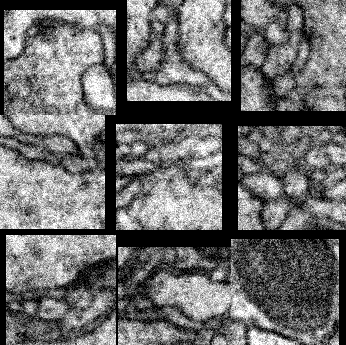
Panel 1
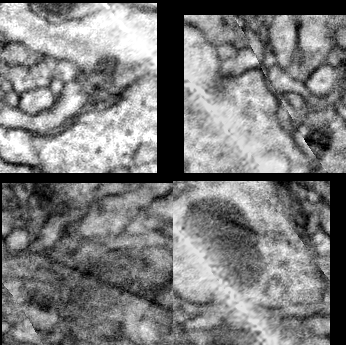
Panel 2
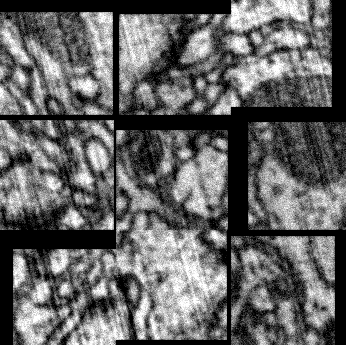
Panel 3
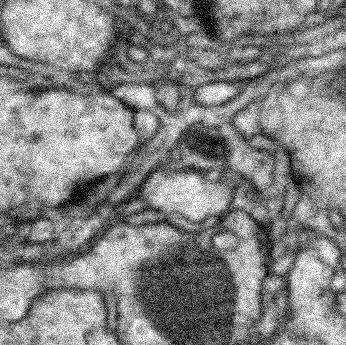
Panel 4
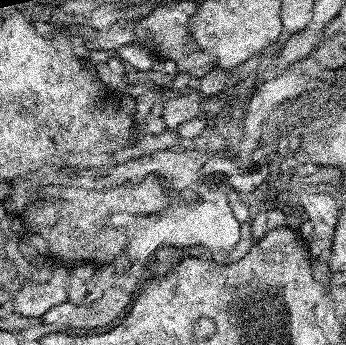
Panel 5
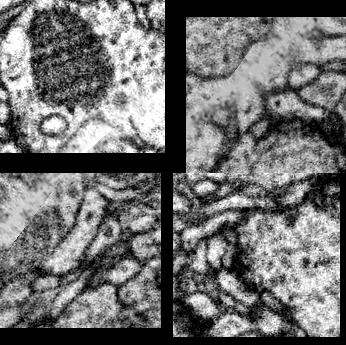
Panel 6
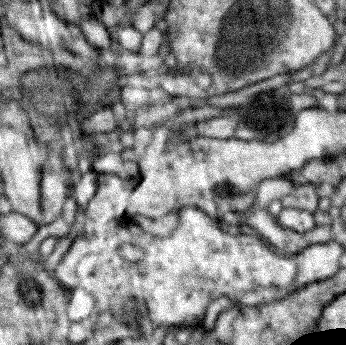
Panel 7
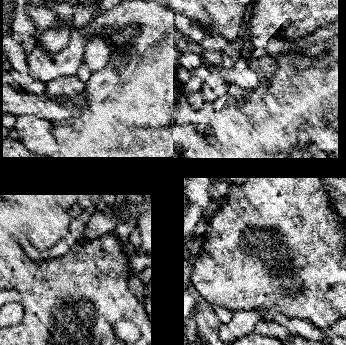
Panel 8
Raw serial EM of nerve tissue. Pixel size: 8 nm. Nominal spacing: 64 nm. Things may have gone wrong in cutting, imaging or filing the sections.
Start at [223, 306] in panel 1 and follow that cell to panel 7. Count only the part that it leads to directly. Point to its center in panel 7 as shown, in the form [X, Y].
[222, 176]

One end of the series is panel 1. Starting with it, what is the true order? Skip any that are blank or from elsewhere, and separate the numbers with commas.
1, 4, 3, 6, 5, 8, 2, 7

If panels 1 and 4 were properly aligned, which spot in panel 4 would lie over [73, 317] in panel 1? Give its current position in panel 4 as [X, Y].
[69, 237]

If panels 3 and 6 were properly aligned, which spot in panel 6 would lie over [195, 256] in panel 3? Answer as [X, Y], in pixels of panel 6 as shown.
[273, 154]

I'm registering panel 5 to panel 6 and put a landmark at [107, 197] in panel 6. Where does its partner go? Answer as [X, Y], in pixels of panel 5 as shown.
[229, 155]

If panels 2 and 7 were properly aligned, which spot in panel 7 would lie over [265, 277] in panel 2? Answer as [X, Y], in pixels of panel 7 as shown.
[212, 66]

